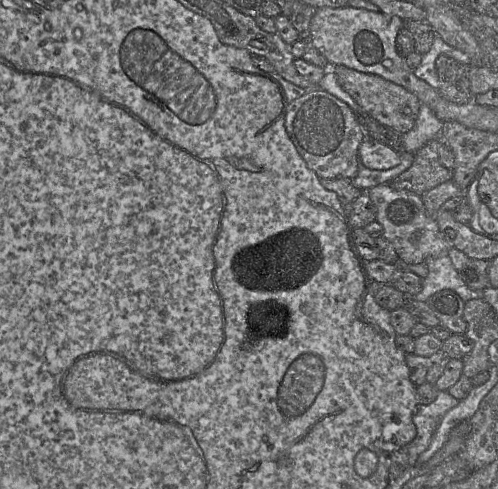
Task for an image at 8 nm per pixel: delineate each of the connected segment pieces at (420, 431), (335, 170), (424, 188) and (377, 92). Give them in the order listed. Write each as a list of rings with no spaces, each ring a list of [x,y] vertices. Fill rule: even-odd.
[[[446,390],[439,391],[432,403],[418,406],[413,415],[416,437],[407,445],[408,459],[406,468],[418,465],[418,456],[428,448],[441,419],[459,401]]]
[[[322,89],[308,90],[302,97],[288,103],[285,114],[285,129],[307,167],[320,179],[353,179],[358,172],[358,149],[367,138],[351,108]]]
[[[439,138],[429,141],[414,154],[410,168],[392,179],[389,184],[395,190],[408,190],[422,196],[438,185],[451,181],[454,173],[454,155],[451,149]]]
[[[341,65],[329,68],[335,73],[340,87],[377,122],[399,134],[404,134],[414,127],[421,106],[420,100],[414,94],[378,75],[358,72]]]

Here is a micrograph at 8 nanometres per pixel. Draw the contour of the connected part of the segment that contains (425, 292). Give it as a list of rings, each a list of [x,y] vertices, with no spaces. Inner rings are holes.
[[[448,255],[428,257],[420,264],[402,261],[394,264],[398,264],[400,270],[412,271],[423,279],[421,291],[409,299],[428,301],[433,294],[444,289],[453,290],[464,302],[482,298],[482,292],[476,292],[466,285]]]

